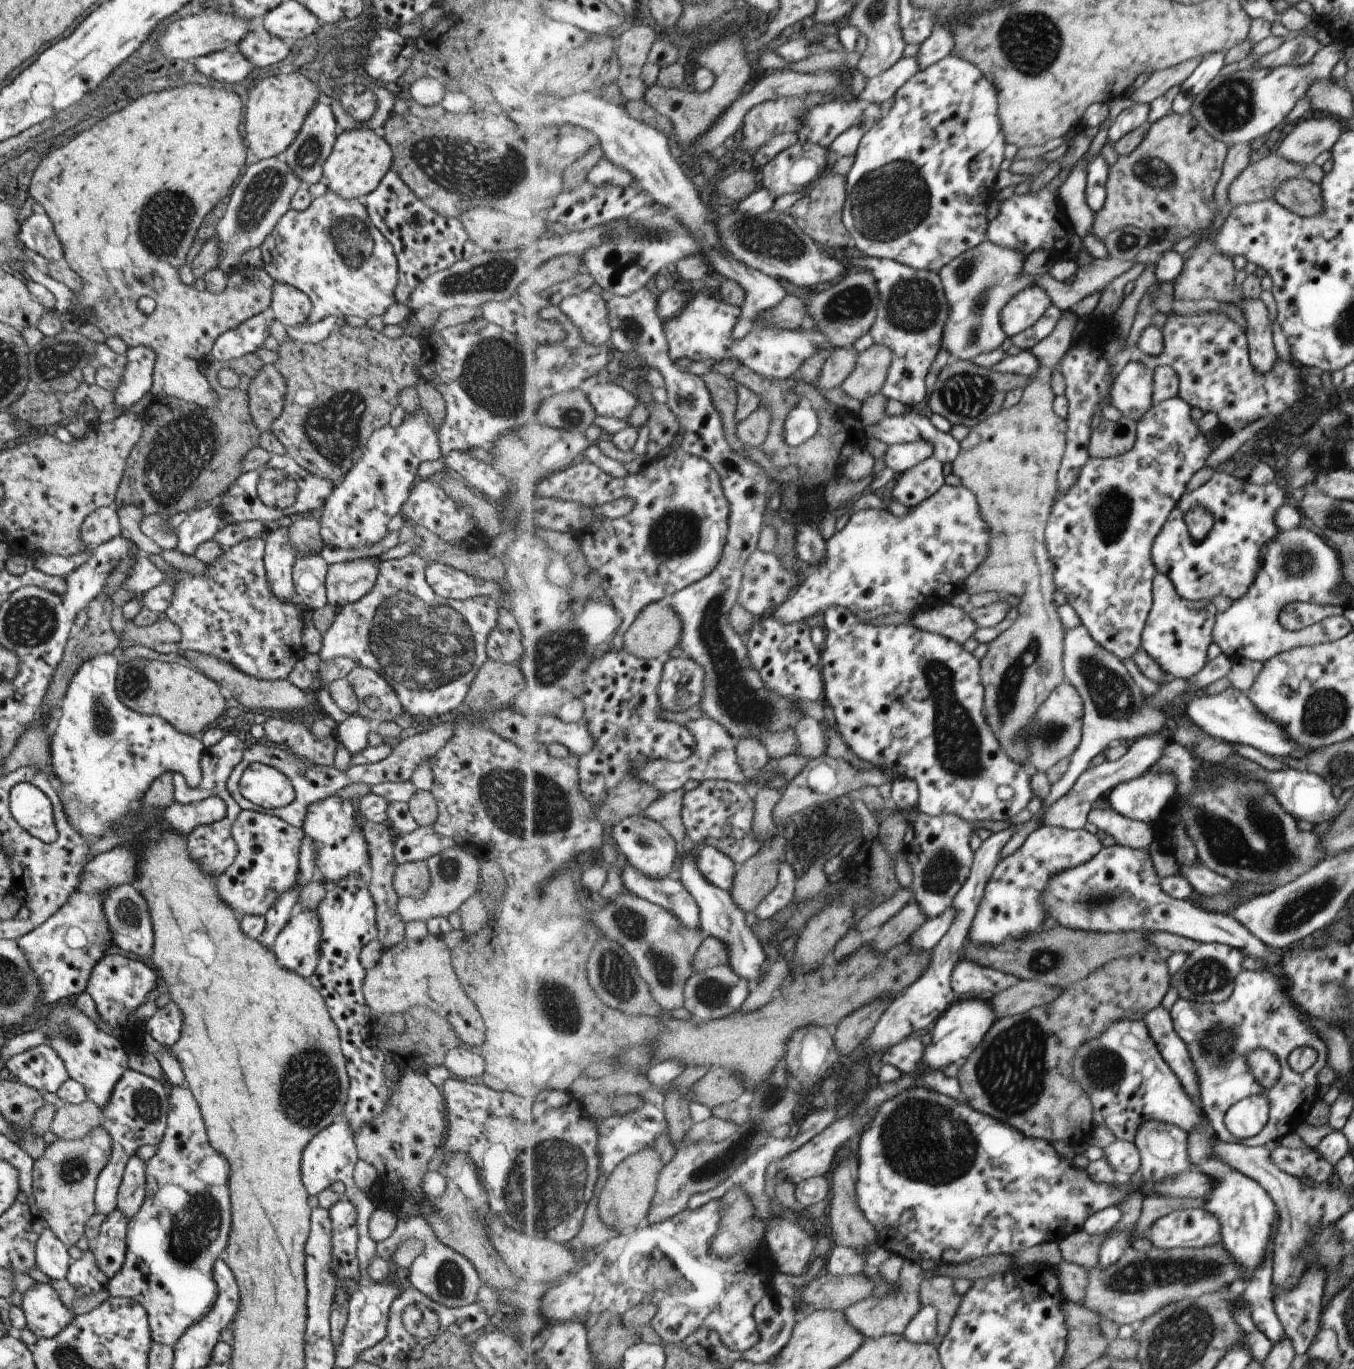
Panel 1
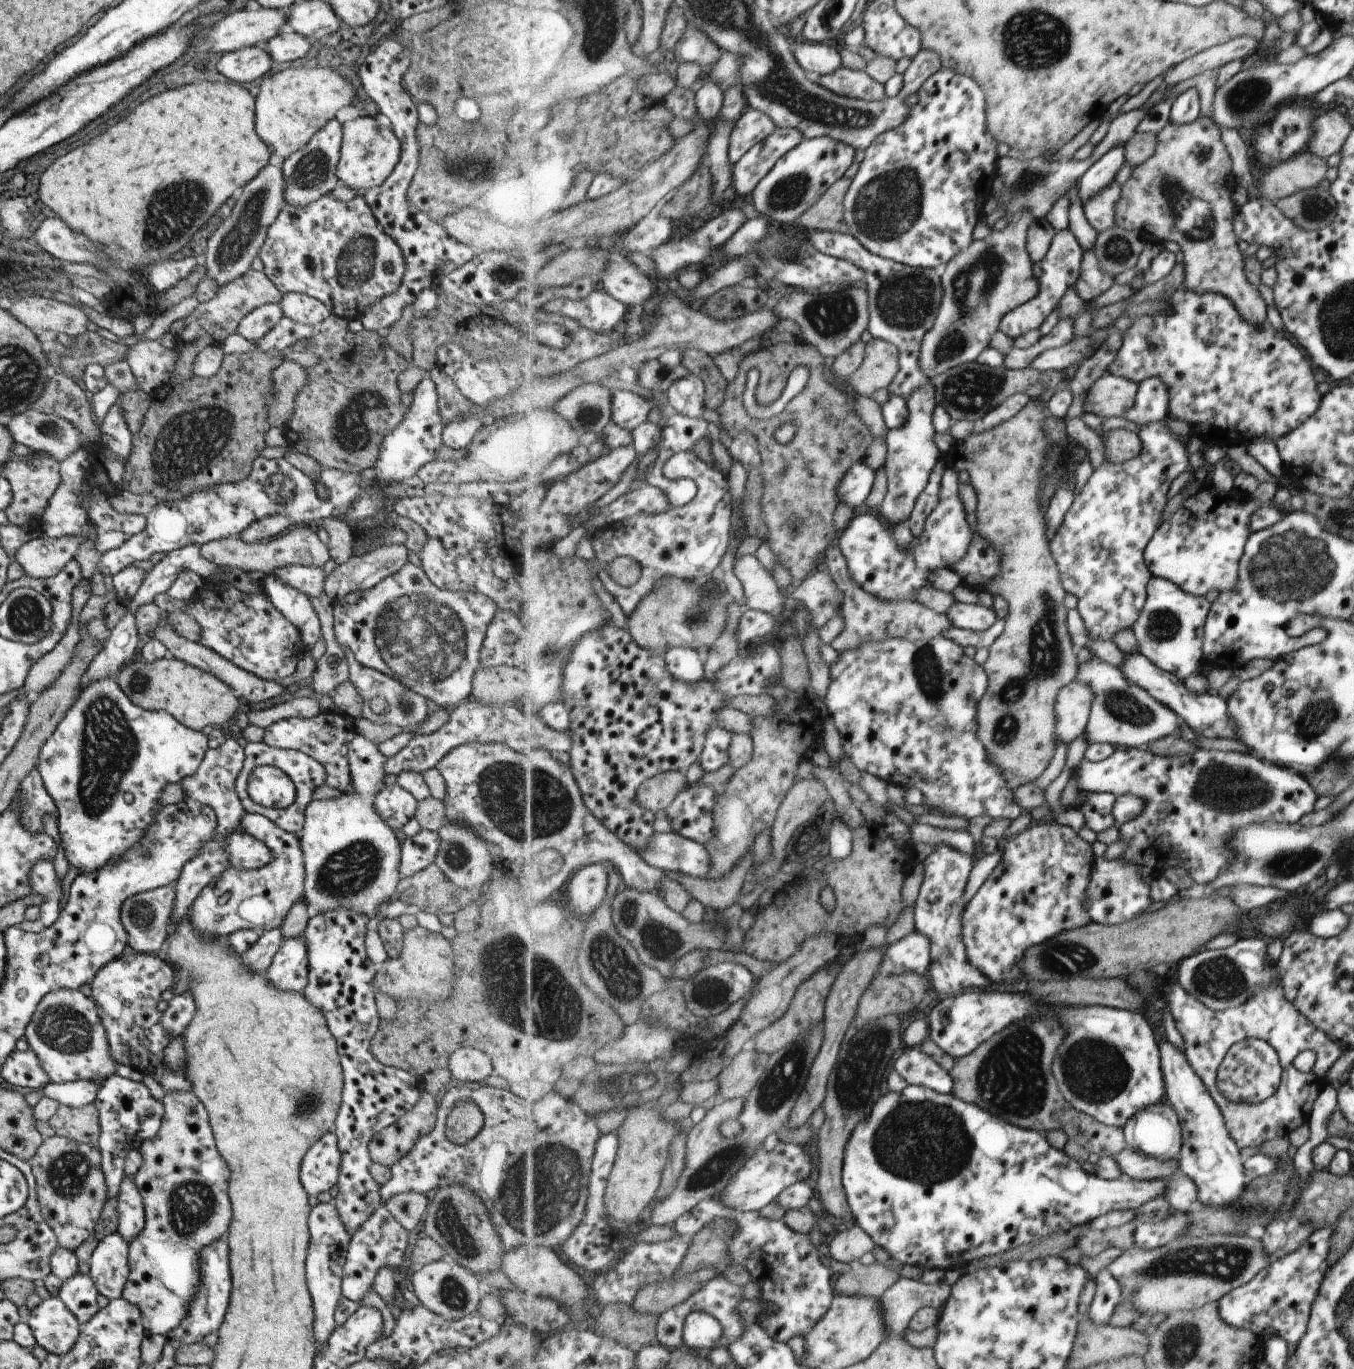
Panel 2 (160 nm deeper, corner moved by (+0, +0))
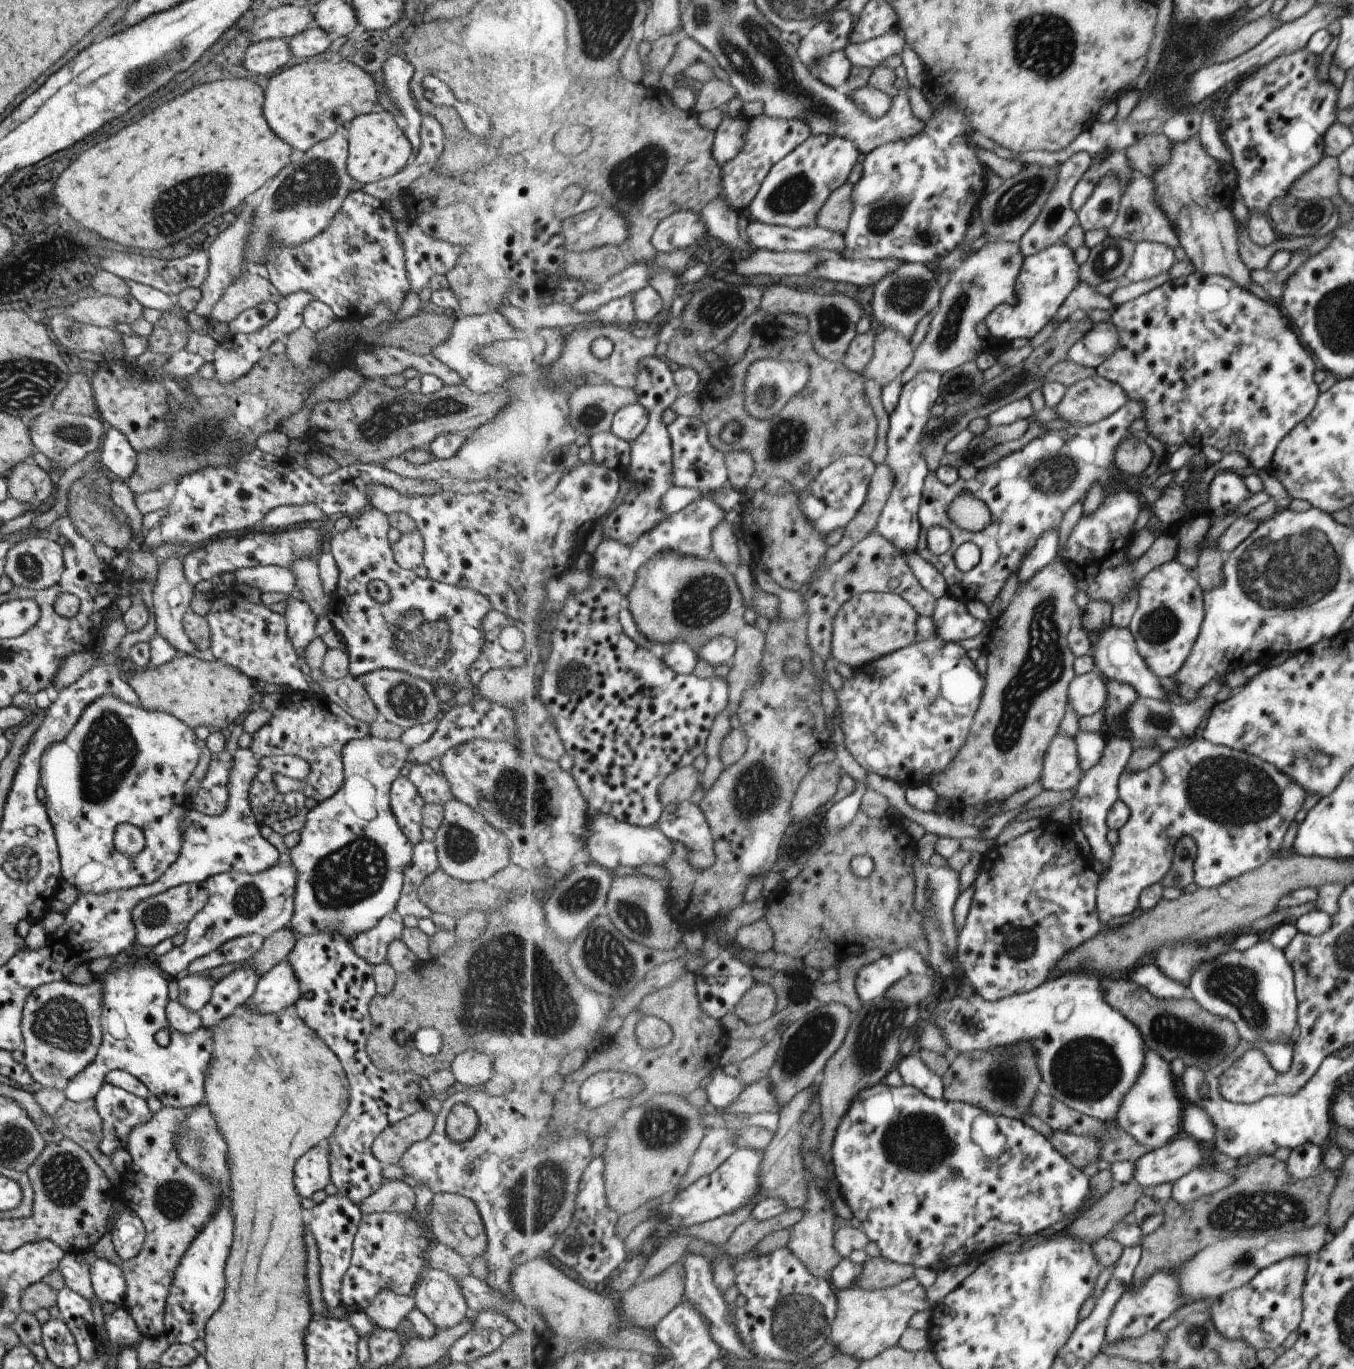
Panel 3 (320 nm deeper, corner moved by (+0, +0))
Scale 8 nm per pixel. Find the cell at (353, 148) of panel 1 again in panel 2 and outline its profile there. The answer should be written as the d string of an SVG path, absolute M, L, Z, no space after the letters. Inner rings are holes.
M364 115L345 121L342 125L340 155L336 164L339 180L360 194L380 185L385 180L400 157L400 140L387 127L379 128L375 116Z

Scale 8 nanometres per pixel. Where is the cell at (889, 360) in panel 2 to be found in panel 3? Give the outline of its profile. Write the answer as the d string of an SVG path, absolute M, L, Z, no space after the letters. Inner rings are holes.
M885 328L876 336L874 357L863 374L884 387L900 381L902 374L911 366L916 349L911 341L897 329Z

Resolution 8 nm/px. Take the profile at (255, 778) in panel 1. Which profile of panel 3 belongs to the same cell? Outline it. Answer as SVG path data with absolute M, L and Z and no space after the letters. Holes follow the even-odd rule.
M291 691L283 694L277 708L270 712L269 720L252 735L248 749L259 760L263 757L277 755L293 755L308 763L309 770L304 779L289 779L274 775L274 787L280 792L301 793L304 797L321 802L332 797L342 785L342 746L355 738L365 738L370 734L370 726L366 722L351 718L347 713L336 711L313 691Z

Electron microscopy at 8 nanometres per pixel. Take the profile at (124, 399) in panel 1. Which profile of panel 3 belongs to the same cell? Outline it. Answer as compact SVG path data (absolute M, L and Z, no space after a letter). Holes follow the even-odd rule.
M110 427L104 434L101 444L101 462L111 477L125 481L132 476L136 467L136 452L129 446L125 436L116 428Z

